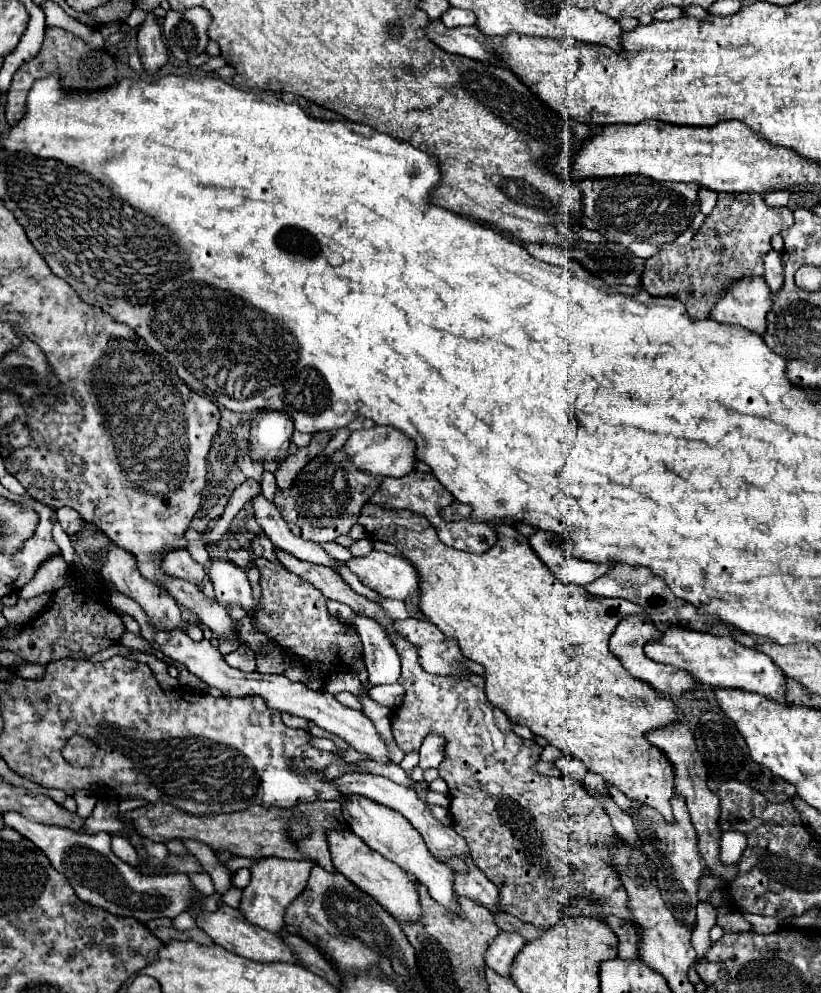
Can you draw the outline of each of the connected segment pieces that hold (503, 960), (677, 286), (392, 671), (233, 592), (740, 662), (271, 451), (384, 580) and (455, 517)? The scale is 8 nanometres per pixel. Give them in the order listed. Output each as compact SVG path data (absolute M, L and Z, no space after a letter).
M498 932L498 936L490 940L488 950L484 954L486 966L500 976L510 976L510 964L514 956L522 950L524 942L526 940L518 932Z
M718 194L714 210L704 218L704 224L686 246L664 244L656 256L646 260L642 288L656 296L680 300L692 318L710 318L712 304L716 304L726 284L736 278L764 274L762 258L772 250L772 236L792 222L788 206L770 208L762 194Z
M354 614L354 626L364 644L364 664L370 684L394 684L400 676L400 658L382 624L370 616Z
M212 558L208 578L214 586L216 600L220 600L224 604L236 604L236 606L244 608L246 612L256 612L260 608L260 602L256 602L252 598L252 588L250 588L244 568L232 564L228 560Z
M668 628L662 640L646 644L646 654L654 662L676 666L694 676L694 680L704 688L738 688L746 692L756 692L778 704L788 704L786 700L786 680L778 666L766 656L752 648L736 644L730 636L714 636L708 632L694 632L686 628Z
M258 412L250 428L250 450L254 460L284 460L292 440L294 424L284 412Z
M372 550L366 556L350 558L346 566L360 578L364 586L378 592L384 598L406 600L406 596L418 594L418 572L400 556Z
M452 502L452 504L448 504L442 512L440 512L440 516L444 518L447 522L459 521L462 519L469 518L471 515L471 507L467 504L462 504L460 502Z

